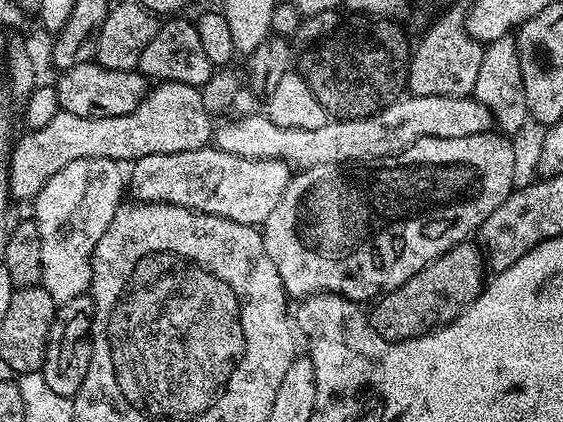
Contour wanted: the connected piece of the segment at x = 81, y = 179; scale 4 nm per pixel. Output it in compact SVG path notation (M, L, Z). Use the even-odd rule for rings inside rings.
M78 159L69 161L49 181L33 200L35 212L33 218L41 233L41 261L43 262L42 286L53 297L55 304L73 301L73 297L81 297L91 290L91 257L95 253L96 237L105 233L109 221L115 216L125 187L125 175L119 172L120 164L113 159Z

